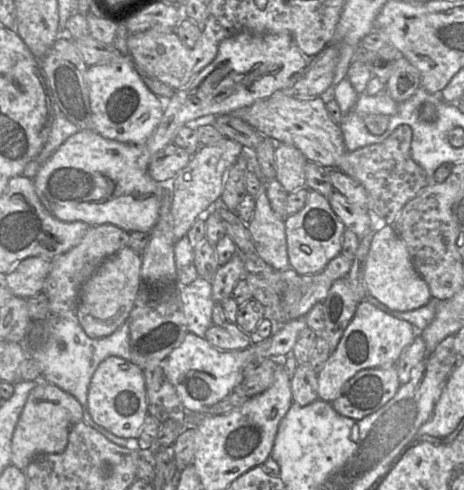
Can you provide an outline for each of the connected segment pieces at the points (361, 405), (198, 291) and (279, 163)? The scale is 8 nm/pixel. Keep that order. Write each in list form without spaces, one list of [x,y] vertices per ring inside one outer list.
[[[396,365],[364,369],[345,383],[331,405],[340,415],[360,420],[385,405],[400,386]]]
[[[198,275],[191,284],[180,286],[180,296],[187,331],[204,337],[206,330],[212,325],[212,309],[215,303],[211,281]]]
[[[276,143],[275,162],[276,179],[287,193],[306,187],[305,165],[308,160],[299,149],[290,144]]]

